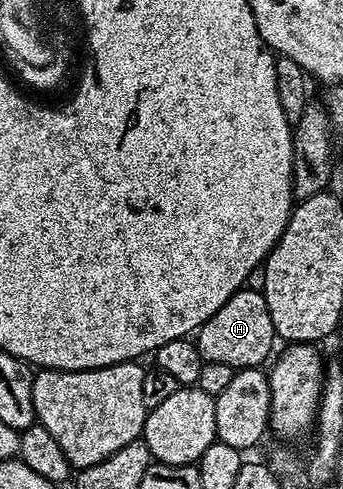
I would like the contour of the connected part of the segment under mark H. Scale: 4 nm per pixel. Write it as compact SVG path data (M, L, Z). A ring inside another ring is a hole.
M241 288L195 333L196 348L204 361L226 362L234 369L261 367L273 355L272 343L278 337L274 322L270 322L270 306L266 306L263 291Z

